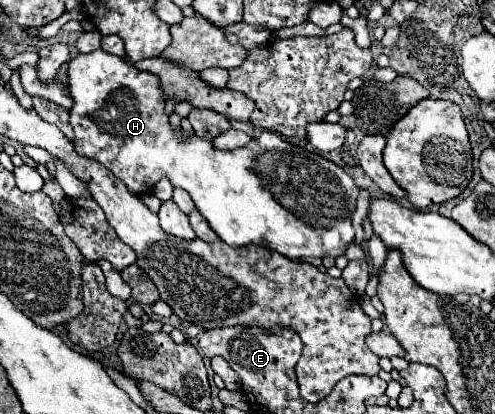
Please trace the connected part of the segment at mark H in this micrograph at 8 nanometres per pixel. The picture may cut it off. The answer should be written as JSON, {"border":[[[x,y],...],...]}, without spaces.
{"border":[[[104,50],[78,54],[74,60],[70,60],[68,86],[74,98],[70,124],[74,128],[74,146],[78,154],[104,164],[126,184],[132,194],[146,194],[146,186],[152,188],[162,176],[168,176],[174,186],[188,190],[200,214],[226,244],[258,244],[276,250],[290,260],[308,256],[336,258],[346,252],[350,242],[354,242],[352,214],[358,186],[354,184],[352,176],[334,162],[294,146],[274,132],[262,132],[258,138],[252,138],[250,148],[236,148],[230,152],[214,150],[210,142],[196,136],[180,140],[182,130],[174,130],[168,122],[168,116],[164,114],[164,98],[158,78],[136,70],[128,60]]]}

